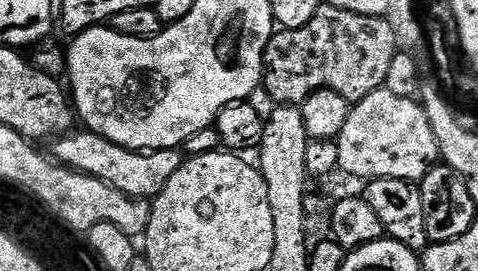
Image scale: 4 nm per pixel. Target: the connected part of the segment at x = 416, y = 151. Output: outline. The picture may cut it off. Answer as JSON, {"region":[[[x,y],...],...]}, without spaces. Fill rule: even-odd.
{"region":[[[384,88],[371,92],[371,96],[350,109],[347,124],[343,124],[343,132],[339,132],[335,141],[339,148],[340,173],[350,174],[353,178],[361,178],[360,180],[398,178],[417,184],[427,176],[427,172],[439,158],[435,132],[431,132],[431,120],[427,120],[427,112],[421,107],[420,101],[395,96],[395,92]]]}

